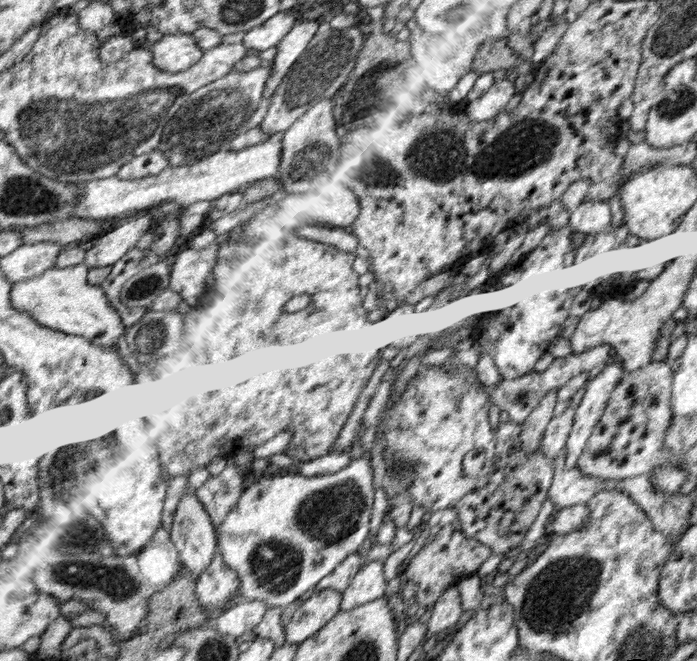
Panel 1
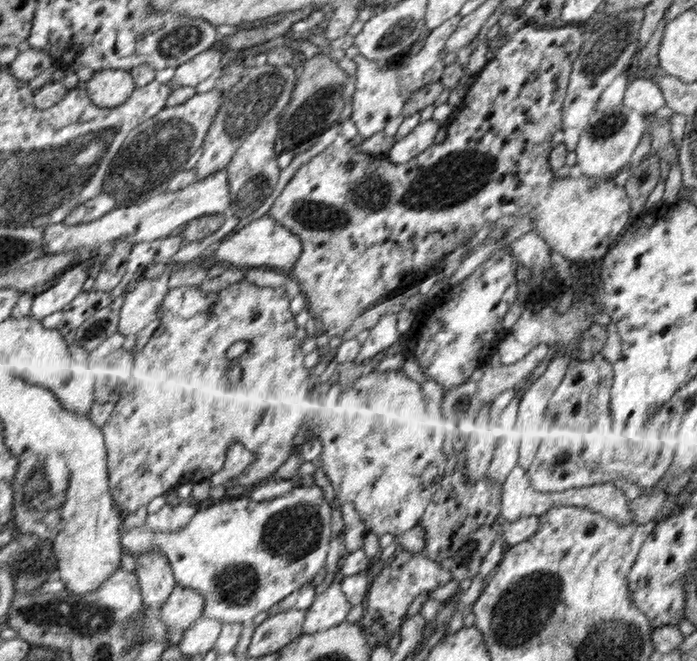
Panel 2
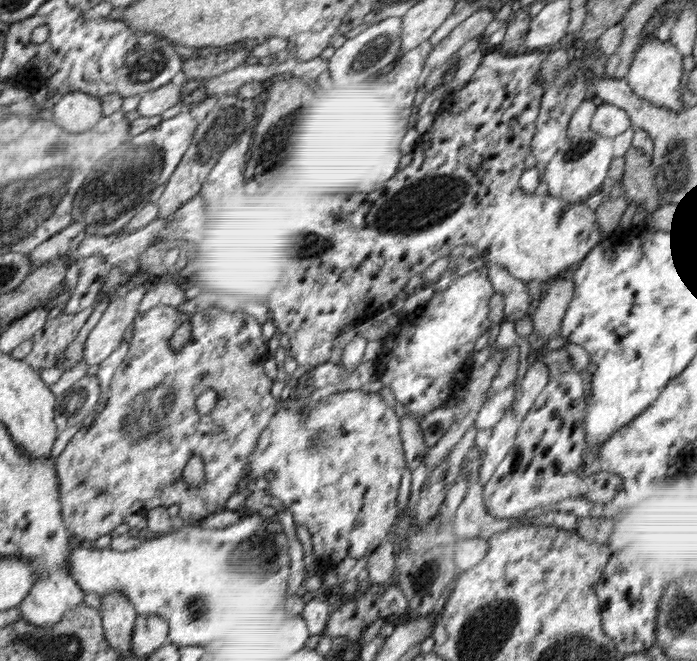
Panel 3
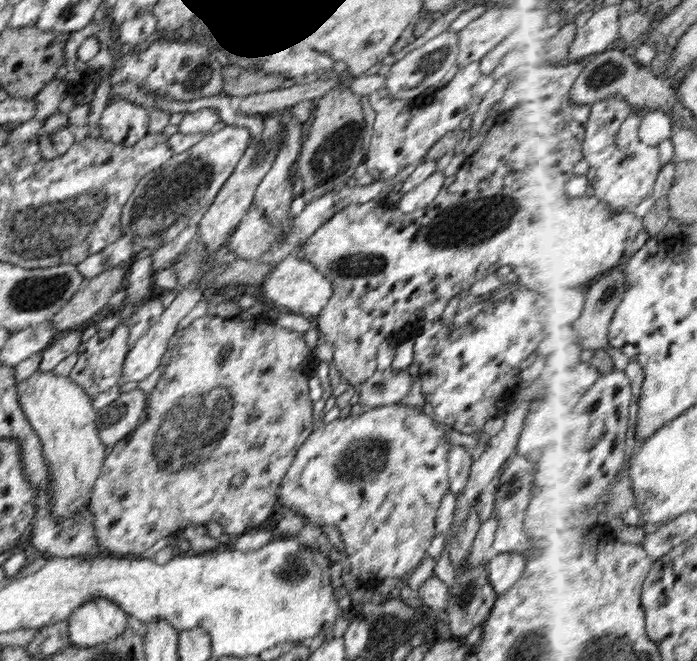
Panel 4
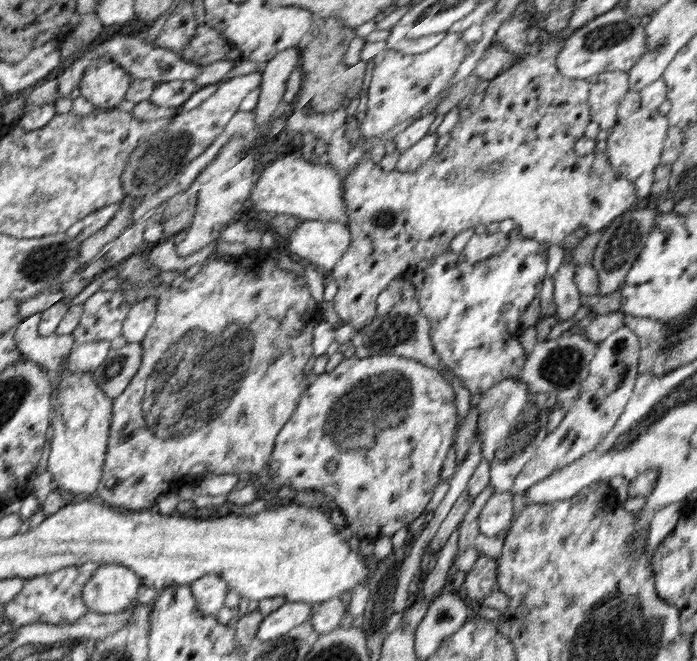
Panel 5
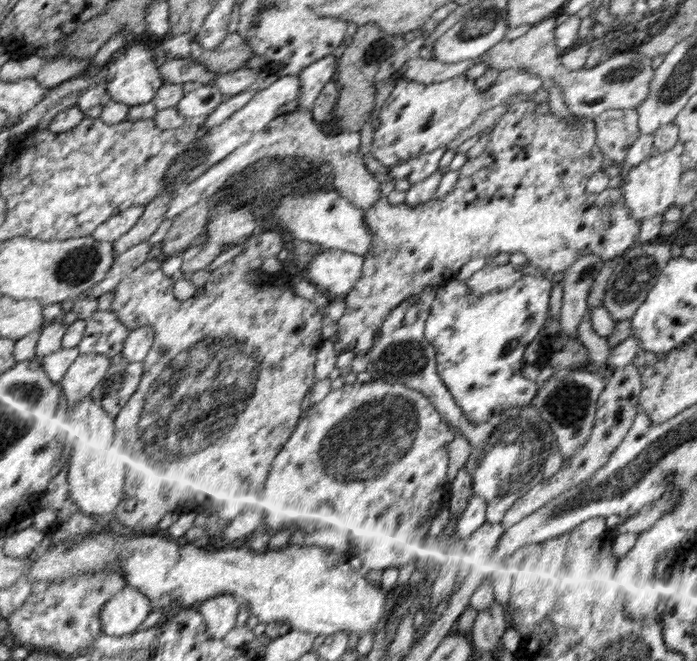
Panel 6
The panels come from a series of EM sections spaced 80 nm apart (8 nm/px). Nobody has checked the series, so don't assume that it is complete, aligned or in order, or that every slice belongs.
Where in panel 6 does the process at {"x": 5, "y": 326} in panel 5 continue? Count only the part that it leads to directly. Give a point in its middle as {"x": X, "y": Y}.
{"x": 13, "y": 318}

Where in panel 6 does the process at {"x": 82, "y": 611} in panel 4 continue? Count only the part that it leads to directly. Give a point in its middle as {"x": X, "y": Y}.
{"x": 125, "y": 613}

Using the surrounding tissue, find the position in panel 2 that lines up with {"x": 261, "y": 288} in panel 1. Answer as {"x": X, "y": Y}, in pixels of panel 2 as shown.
{"x": 201, "y": 338}

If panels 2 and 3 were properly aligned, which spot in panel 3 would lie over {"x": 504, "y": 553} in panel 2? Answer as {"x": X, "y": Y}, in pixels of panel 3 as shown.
{"x": 462, "y": 576}

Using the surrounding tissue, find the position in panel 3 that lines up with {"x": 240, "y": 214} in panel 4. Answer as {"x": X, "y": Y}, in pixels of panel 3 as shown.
{"x": 194, "y": 199}

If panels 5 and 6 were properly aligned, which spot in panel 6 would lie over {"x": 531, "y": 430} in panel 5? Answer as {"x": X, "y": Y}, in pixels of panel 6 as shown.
{"x": 530, "y": 465}

